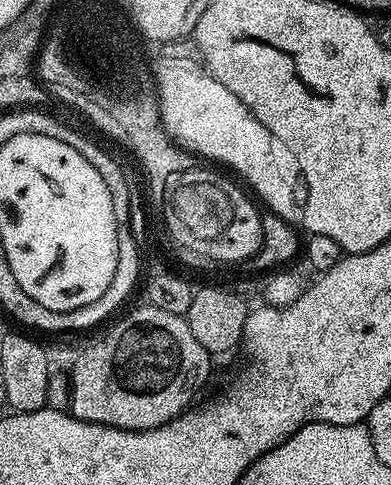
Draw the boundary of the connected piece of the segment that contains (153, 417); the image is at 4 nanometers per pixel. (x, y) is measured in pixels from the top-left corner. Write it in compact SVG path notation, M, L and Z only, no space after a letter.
M144 303L141 309L130 310L101 341L86 346L77 355L72 365L72 394L68 397L67 408L79 421L119 429L153 429L172 421L193 404L196 392L212 373L212 361L206 347L194 339L184 317Z

